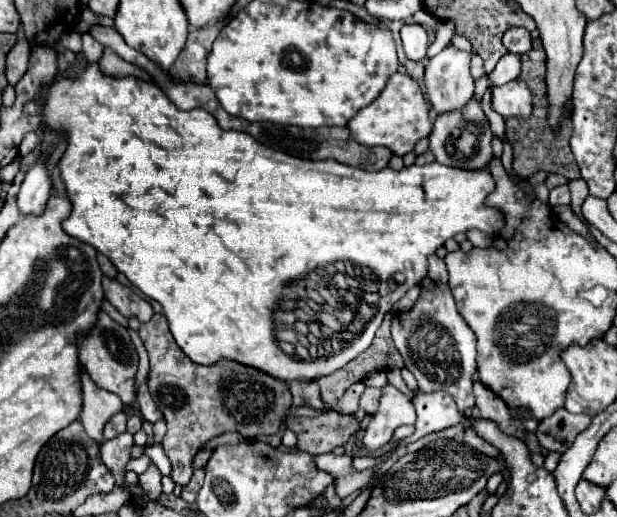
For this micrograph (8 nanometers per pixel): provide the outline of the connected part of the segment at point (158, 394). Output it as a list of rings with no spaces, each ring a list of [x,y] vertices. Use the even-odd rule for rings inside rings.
[[[162,313],[154,315],[148,323],[142,323],[138,335],[150,357],[146,385],[168,425],[162,447],[172,463],[170,477],[174,483],[186,485],[190,481],[192,459],[212,437],[228,431],[236,431],[250,439],[256,435],[278,433],[286,411],[292,407],[292,395],[286,381],[230,359],[220,359],[214,365],[198,365],[190,361],[182,349],[178,367],[178,345],[168,329],[168,319]]]

